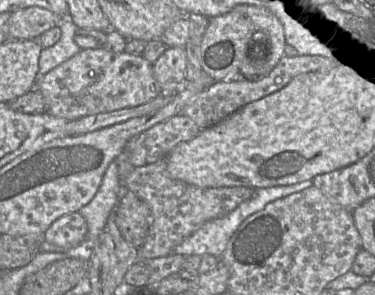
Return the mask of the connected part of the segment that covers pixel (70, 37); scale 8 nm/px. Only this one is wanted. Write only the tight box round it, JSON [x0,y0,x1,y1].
[37,18,81,81]

